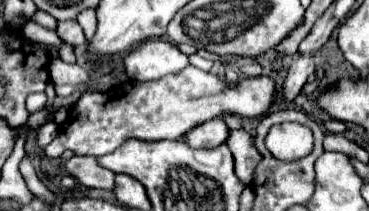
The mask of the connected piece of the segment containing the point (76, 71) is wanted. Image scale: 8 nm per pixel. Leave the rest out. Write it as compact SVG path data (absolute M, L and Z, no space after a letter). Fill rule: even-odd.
M61 59L51 61L48 68L50 81L54 85L78 85L89 80L89 75L85 68L77 63L68 64Z

